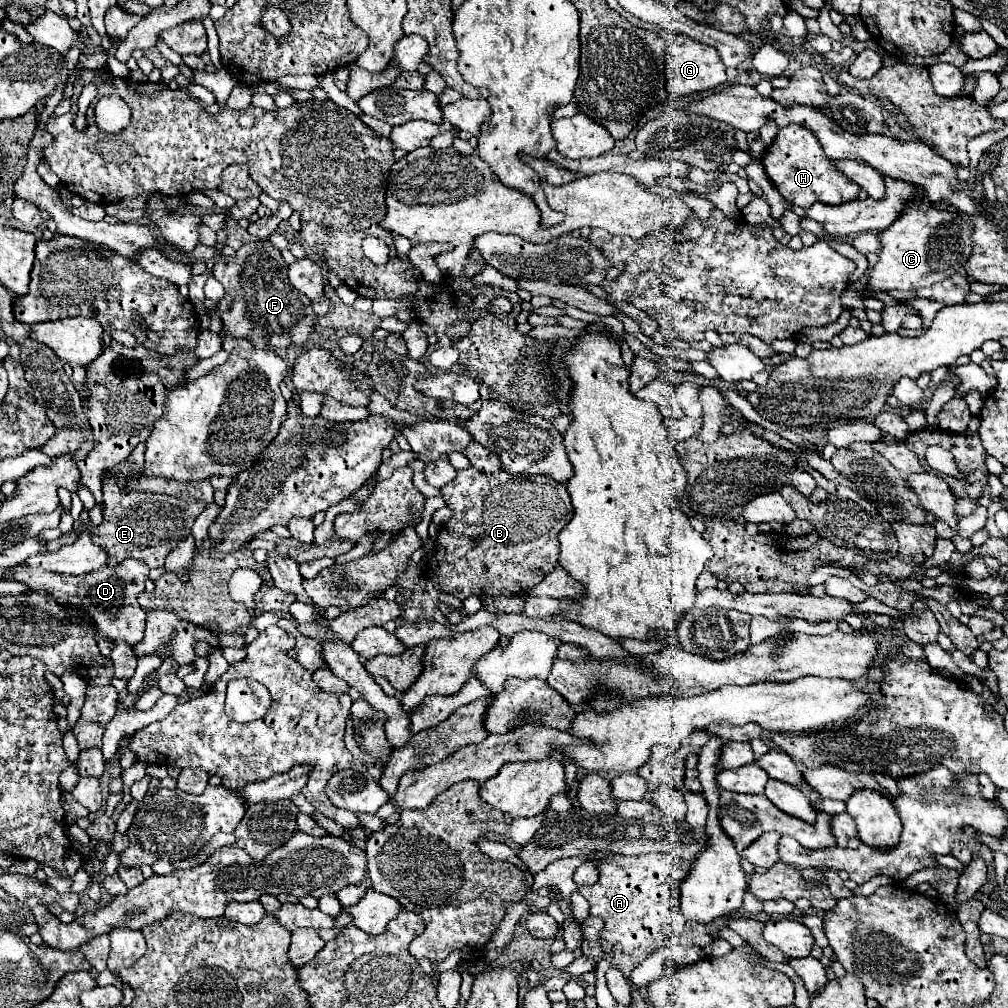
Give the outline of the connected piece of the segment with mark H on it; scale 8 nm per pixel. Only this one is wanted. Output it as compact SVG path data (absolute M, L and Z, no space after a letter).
M789 125L783 127L771 147L767 149L763 157L763 167L779 193L793 205L799 205L803 209L809 209L813 203L825 203L825 205L841 205L855 201L859 197L859 185L851 179L845 179L843 173L839 173L831 159L823 155L823 149L817 141L817 137L807 131L805 127Z

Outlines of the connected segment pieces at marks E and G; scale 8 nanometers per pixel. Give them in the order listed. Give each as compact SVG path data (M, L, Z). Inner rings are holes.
M113 479L103 483L103 523L93 531L93 543L107 551L107 565L123 559L139 559L149 567L163 567L169 551L191 535L193 521L207 507L205 503L185 503L169 495L147 491L121 491Z
M675 33L667 47L667 91L677 97L685 97L699 91L709 91L727 81L725 65L721 63L717 51L709 45L703 45L687 35Z

